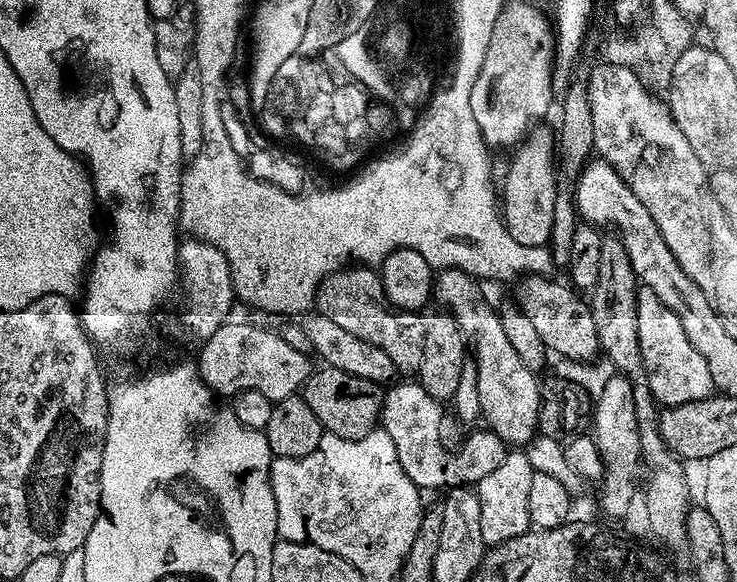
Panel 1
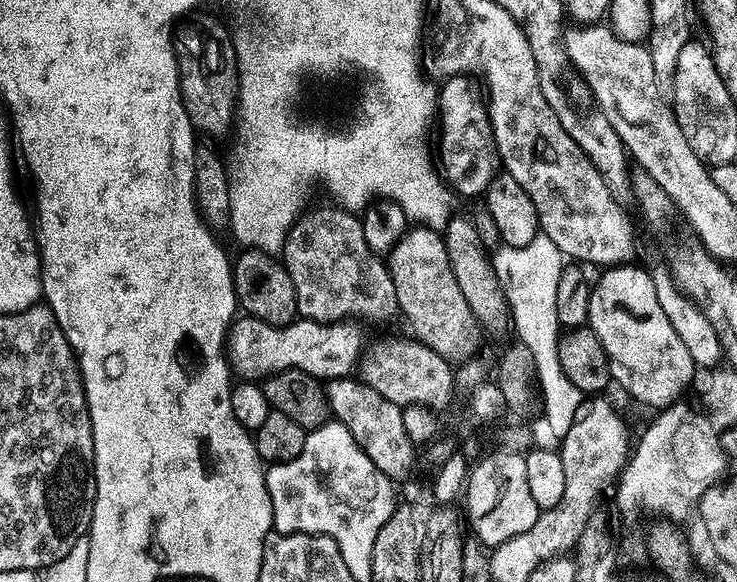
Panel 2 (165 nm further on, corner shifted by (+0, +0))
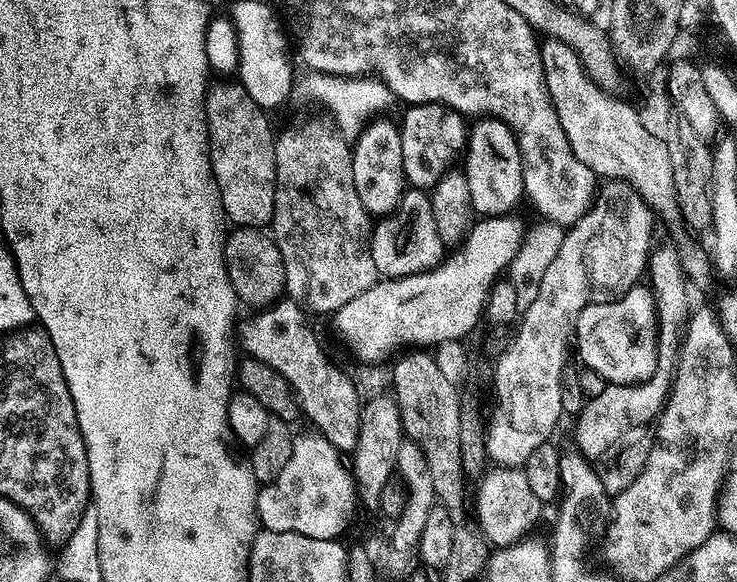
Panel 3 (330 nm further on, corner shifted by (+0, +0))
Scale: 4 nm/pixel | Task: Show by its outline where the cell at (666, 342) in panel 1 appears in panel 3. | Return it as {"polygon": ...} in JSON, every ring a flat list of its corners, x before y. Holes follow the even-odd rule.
{"polygon":[[637,286,616,300,586,306,586,310,578,314,574,348,580,351,579,363,587,371,596,372,608,384,642,384,650,379,657,367,658,353,658,317,652,292,647,287]]}

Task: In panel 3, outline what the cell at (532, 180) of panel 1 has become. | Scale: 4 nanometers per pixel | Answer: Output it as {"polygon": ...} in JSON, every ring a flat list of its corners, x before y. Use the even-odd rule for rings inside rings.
{"polygon":[[480,118,473,124,476,125,471,125,470,135,466,141,466,160,468,156,468,165,463,165,462,168,470,186,473,213,479,214,481,217,504,216,511,213,508,211,519,202,520,196,522,200,522,197,525,195,524,163,520,157,520,148,516,145,516,138,508,129,508,125,503,124,501,120]]}

